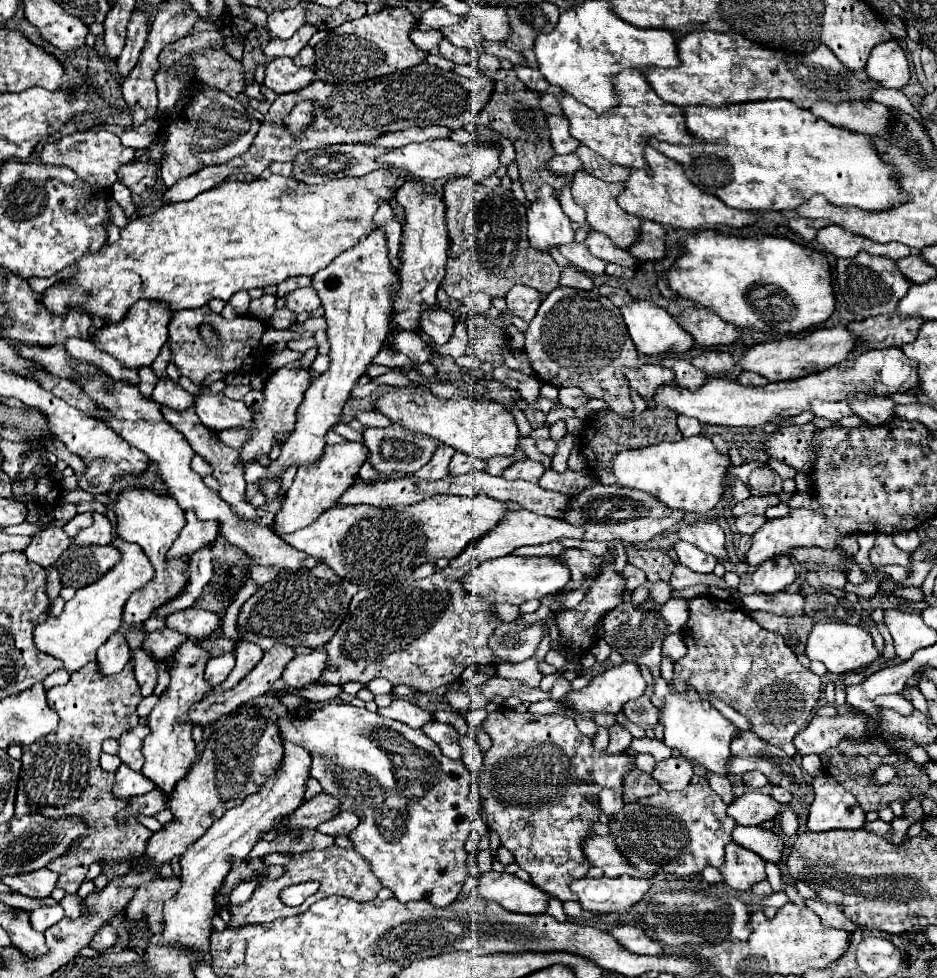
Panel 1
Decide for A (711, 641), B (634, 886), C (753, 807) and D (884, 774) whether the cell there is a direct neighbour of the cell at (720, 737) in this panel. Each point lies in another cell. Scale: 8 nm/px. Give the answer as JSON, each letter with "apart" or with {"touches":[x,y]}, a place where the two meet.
{"A":{"touches":[692,688]},"B":"apart","C":"apart","D":"apart"}

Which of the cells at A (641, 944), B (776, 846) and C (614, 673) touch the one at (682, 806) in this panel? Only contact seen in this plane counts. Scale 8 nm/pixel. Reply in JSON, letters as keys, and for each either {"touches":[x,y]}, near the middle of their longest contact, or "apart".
{"A":"apart","B":{"touches":[731,832]},"C":"apart"}

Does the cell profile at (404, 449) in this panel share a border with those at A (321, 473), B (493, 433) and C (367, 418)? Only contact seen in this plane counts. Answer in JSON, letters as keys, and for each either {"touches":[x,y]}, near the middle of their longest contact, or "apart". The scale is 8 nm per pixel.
{"A":{"touches":[367,449]},"B":{"touches":[418,433]},"C":{"touches":[379,426]}}

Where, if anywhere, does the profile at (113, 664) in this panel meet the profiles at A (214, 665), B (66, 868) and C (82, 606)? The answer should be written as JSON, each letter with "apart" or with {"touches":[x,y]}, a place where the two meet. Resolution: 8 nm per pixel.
{"A":"apart","B":{"touches":[108,675]},"C":{"touches":[103,643]}}

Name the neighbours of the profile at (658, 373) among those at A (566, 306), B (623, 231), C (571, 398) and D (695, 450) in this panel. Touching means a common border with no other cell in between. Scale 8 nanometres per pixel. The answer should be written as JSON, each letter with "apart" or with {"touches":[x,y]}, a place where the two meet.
{"A":{"touches":[625,375]},"B":"apart","C":"apart","D":"apart"}

